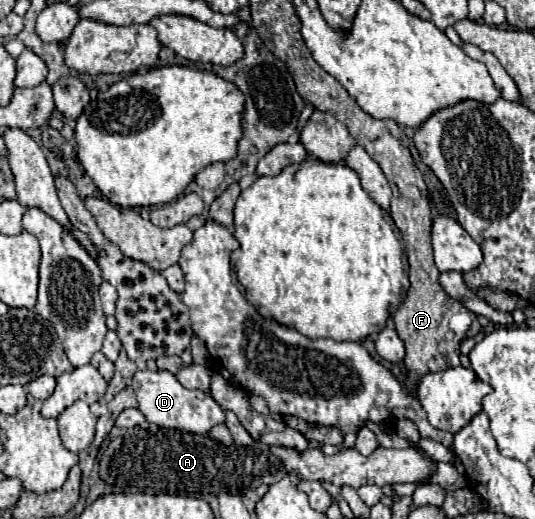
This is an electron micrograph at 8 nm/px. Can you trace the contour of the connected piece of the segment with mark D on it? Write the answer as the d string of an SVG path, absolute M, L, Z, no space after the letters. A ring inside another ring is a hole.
M138 370L132 378L132 388L138 398L138 410L146 416L148 422L154 422L162 428L206 436L212 426L224 424L224 410L210 394L202 390L186 390L168 370Z

